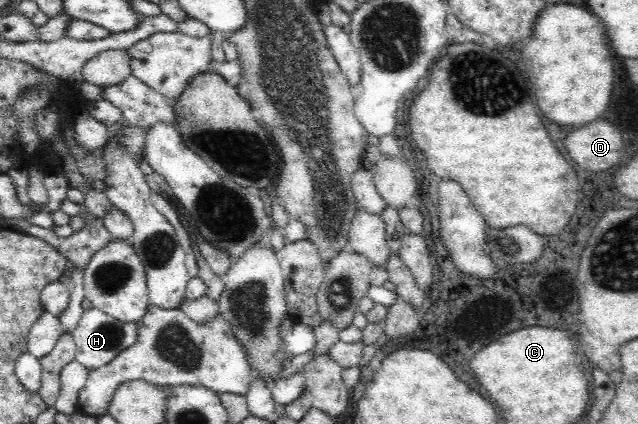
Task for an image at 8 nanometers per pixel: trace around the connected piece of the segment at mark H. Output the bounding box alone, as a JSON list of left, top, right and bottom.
[72,307,138,371]

